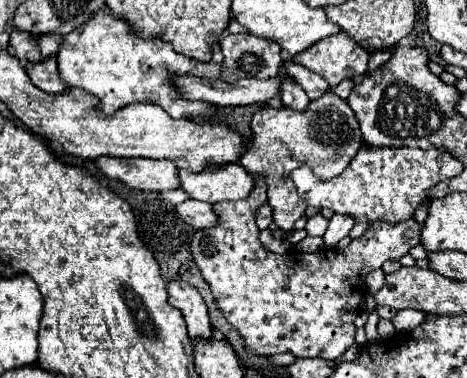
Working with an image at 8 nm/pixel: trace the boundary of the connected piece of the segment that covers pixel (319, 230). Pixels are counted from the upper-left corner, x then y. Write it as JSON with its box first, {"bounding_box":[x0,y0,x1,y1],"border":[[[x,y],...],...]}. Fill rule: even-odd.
{"bounding_box":[306,214,328,236],"border":[[[322,214],[308,218],[308,224],[306,224],[308,236],[324,236],[326,228],[328,228],[328,218],[324,218]]]}

